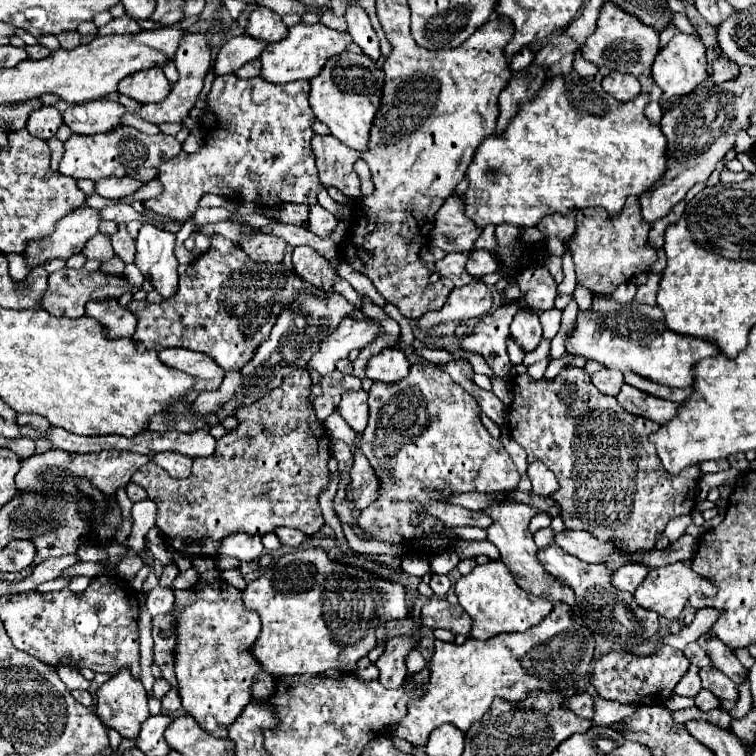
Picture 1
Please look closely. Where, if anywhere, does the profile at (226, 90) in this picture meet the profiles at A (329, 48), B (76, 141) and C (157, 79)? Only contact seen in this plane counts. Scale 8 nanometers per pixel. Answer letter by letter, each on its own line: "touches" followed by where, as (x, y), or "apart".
A: touches (282, 83)
B: touches (166, 161)
C: apart

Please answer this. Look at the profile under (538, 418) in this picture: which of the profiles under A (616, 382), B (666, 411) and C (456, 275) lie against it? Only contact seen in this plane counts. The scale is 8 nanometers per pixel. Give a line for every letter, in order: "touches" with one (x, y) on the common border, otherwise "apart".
A: touches (599, 389)
B: touches (635, 414)
C: apart

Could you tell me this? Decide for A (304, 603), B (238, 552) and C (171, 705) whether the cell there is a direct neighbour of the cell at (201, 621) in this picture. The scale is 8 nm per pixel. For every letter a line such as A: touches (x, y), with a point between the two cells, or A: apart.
A: touches (258, 635)
B: apart
C: touches (179, 696)

